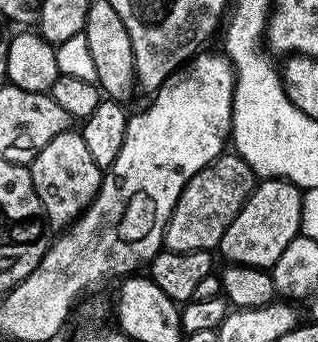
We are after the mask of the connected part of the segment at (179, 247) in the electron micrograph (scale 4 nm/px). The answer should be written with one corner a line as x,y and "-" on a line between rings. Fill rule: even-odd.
221,154
201,172
194,174
194,178
190,178
182,190
164,231
164,248
170,252
206,252
215,249
226,226
234,222
238,210
242,210
257,183
258,177
240,156

